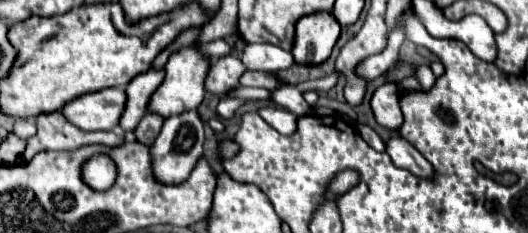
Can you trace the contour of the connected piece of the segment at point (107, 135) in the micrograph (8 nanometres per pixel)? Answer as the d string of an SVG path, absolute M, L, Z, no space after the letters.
M60 110L38 116L38 132L28 140L28 148L22 154L28 162L40 150L78 150L88 144L102 144L116 148L124 144L122 136L112 136L112 132L86 132L70 124Z

